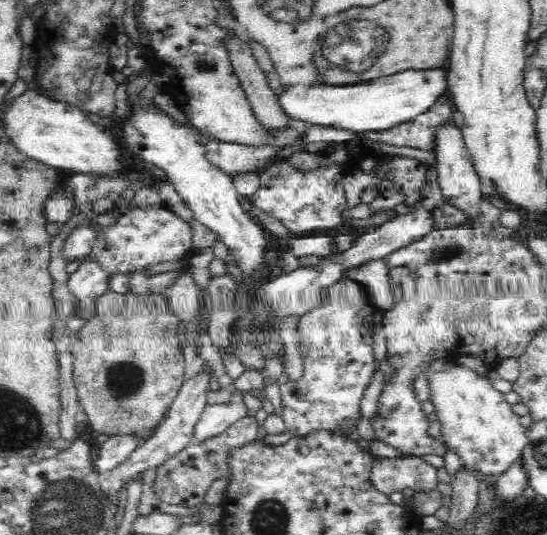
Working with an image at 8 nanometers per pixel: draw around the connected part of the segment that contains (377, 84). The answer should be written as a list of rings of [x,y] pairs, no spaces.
[[[404,69],[395,75],[373,79],[371,83],[333,85],[291,85],[279,99],[287,117],[296,117],[311,125],[341,127],[360,134],[382,132],[421,113],[427,113],[441,95],[448,91],[447,69]]]

